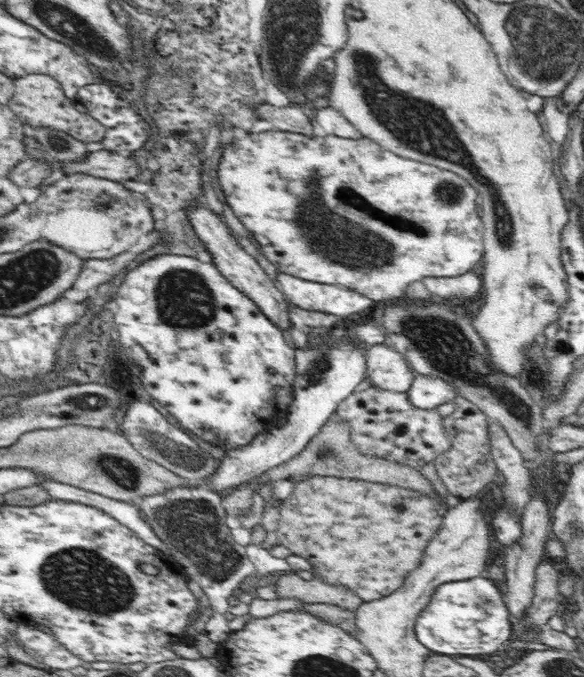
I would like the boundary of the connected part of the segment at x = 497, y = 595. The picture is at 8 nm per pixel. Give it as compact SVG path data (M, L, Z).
M480 575L470 580L459 580L441 584L431 596L428 604L420 612L416 619L414 632L416 638L428 650L450 657L480 656L480 654L492 655L496 650L503 648L504 642L512 637L512 625L510 625L510 612L506 606L505 595L498 586L488 579L487 575Z

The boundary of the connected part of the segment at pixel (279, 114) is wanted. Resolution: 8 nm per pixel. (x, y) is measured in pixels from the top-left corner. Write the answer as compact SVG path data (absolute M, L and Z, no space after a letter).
M265 102L265 104L253 106L252 112L257 118L267 120L276 126L279 131L314 136L314 124L310 123L310 119L304 115L300 106L291 104L286 108L276 108Z

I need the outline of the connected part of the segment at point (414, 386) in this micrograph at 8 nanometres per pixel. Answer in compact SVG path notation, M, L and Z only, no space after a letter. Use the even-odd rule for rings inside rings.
M417 373L406 390L414 408L432 410L446 403L452 403L459 396L454 385L434 377Z

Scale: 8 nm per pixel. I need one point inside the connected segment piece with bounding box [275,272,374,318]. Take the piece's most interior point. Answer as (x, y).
(332, 299)

